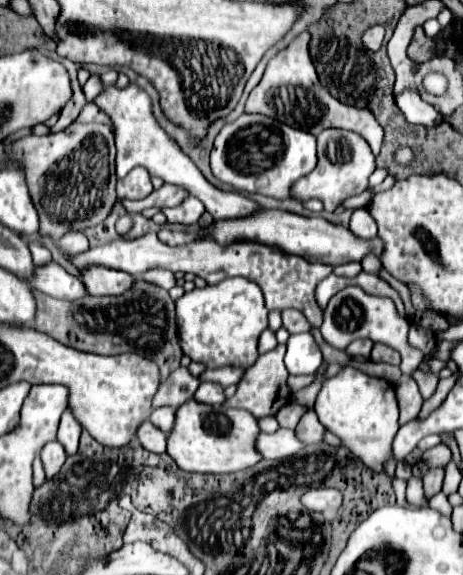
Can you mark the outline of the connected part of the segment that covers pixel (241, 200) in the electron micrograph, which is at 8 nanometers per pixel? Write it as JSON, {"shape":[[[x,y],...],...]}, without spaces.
{"shape":[[[91,74],[83,86],[83,92],[87,103],[92,103],[96,96],[95,103],[111,117],[115,125],[115,143],[117,143],[117,179],[123,179],[133,167],[141,165],[145,167],[151,175],[161,177],[165,183],[181,185],[185,187],[193,197],[197,197],[205,209],[213,215],[215,221],[221,219],[237,219],[237,217],[247,217],[247,213],[253,213],[253,209],[261,209],[261,205],[237,191],[221,191],[213,187],[201,171],[195,167],[195,163],[181,153],[179,145],[157,125],[153,113],[151,113],[151,99],[149,95],[139,89],[137,85],[129,85],[125,89],[117,89],[115,85],[103,87],[100,76]]]}

